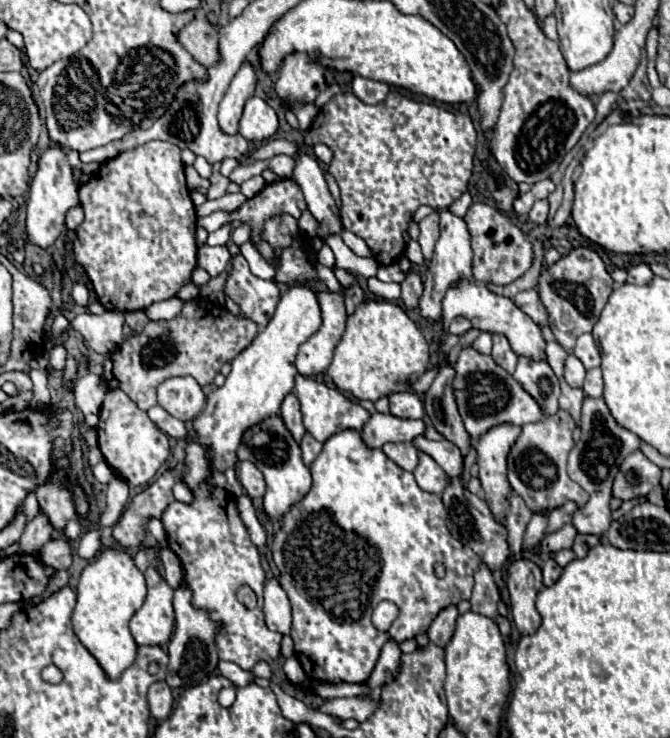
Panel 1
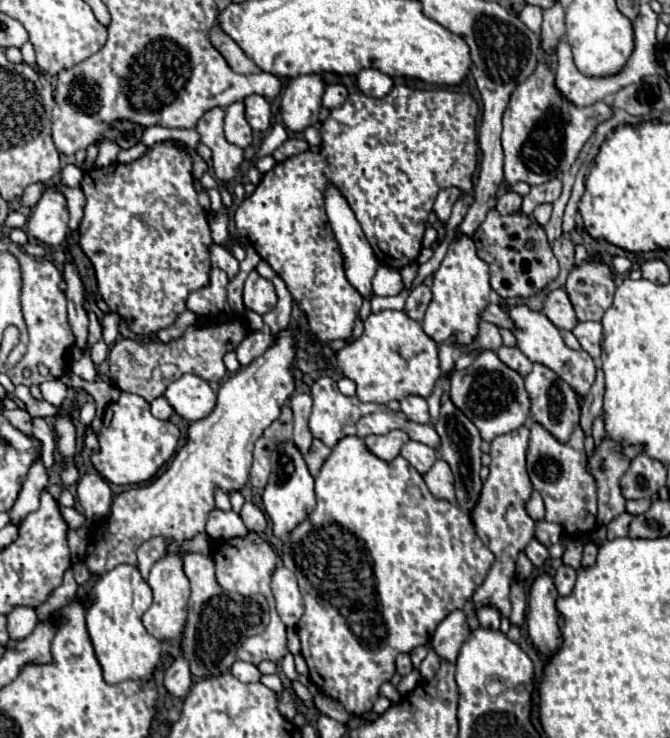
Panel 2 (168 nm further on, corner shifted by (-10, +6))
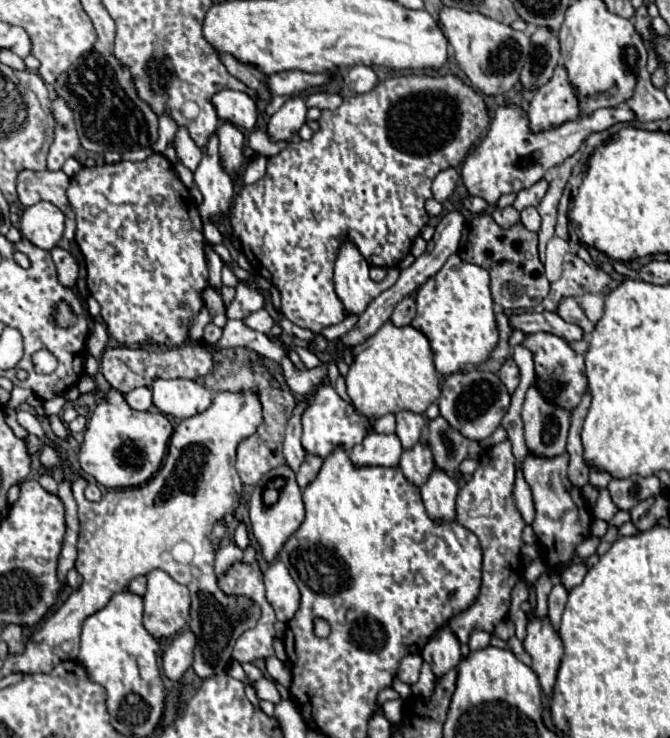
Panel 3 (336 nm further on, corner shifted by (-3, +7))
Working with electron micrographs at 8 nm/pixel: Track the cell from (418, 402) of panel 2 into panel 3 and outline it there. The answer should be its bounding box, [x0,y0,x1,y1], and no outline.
[395,411,427,449]

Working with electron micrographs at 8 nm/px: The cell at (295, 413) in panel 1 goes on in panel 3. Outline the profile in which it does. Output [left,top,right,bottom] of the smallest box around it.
[283,399,305,473]

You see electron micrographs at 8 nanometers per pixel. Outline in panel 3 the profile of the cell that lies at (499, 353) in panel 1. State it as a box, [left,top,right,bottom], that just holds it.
[499,359,519,395]

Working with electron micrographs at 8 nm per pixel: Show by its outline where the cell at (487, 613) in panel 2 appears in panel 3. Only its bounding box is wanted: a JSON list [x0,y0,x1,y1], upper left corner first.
[469,631,489,651]

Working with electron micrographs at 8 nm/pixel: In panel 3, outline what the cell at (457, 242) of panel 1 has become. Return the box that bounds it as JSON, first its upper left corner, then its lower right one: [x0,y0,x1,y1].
[411,255,499,377]

